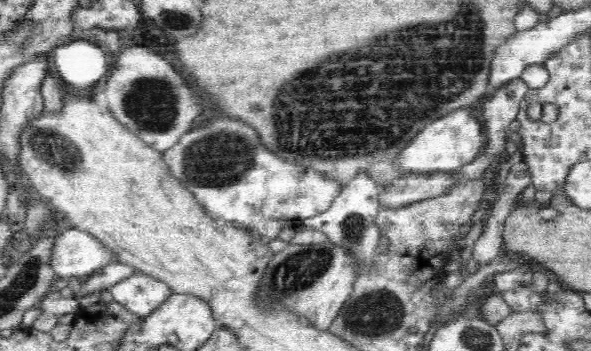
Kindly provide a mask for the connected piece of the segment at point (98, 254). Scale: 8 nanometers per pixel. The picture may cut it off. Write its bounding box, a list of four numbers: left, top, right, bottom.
[52,227,114,277]

